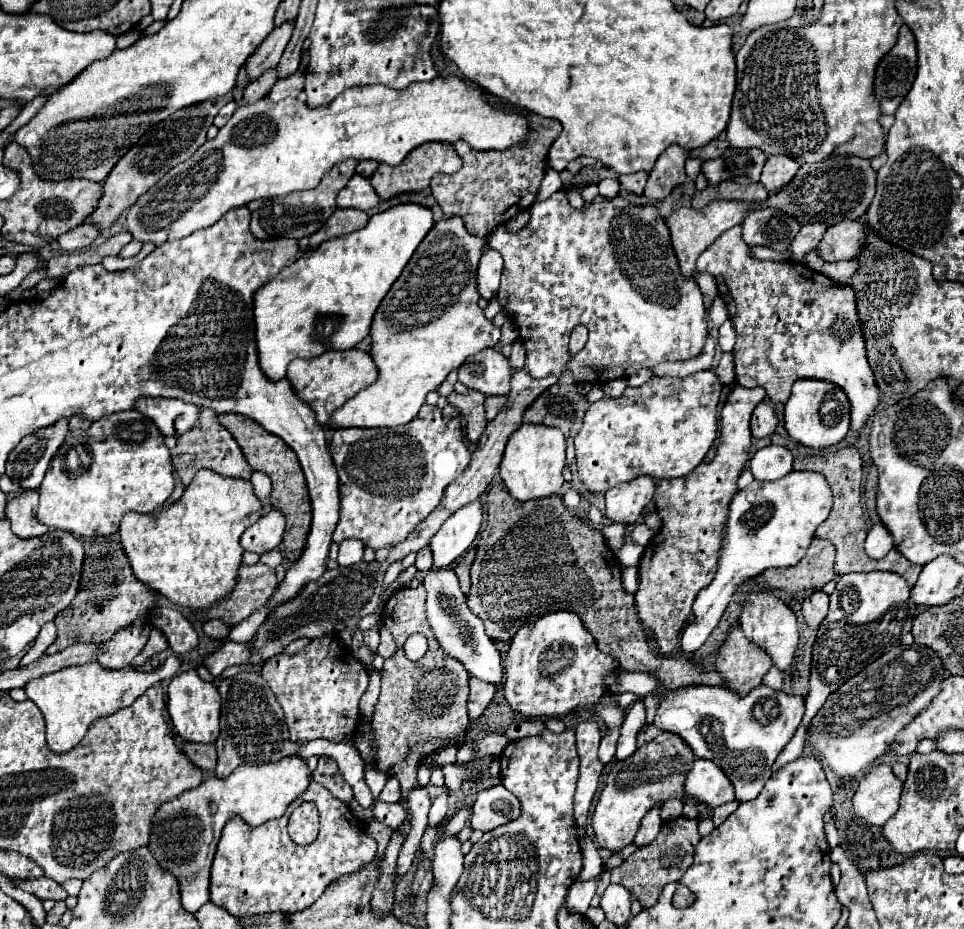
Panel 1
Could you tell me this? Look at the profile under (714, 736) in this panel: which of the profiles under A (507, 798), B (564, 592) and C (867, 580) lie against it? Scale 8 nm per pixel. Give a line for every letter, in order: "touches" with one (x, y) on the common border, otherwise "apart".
A: apart
B: touches (692, 685)
C: touches (804, 708)

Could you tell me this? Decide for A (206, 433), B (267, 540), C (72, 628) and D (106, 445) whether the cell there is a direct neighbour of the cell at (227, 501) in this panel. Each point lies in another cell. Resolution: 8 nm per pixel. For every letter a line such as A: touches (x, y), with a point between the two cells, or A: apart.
A: touches (217, 473)
B: touches (244, 531)
C: touches (131, 568)
D: touches (131, 511)

